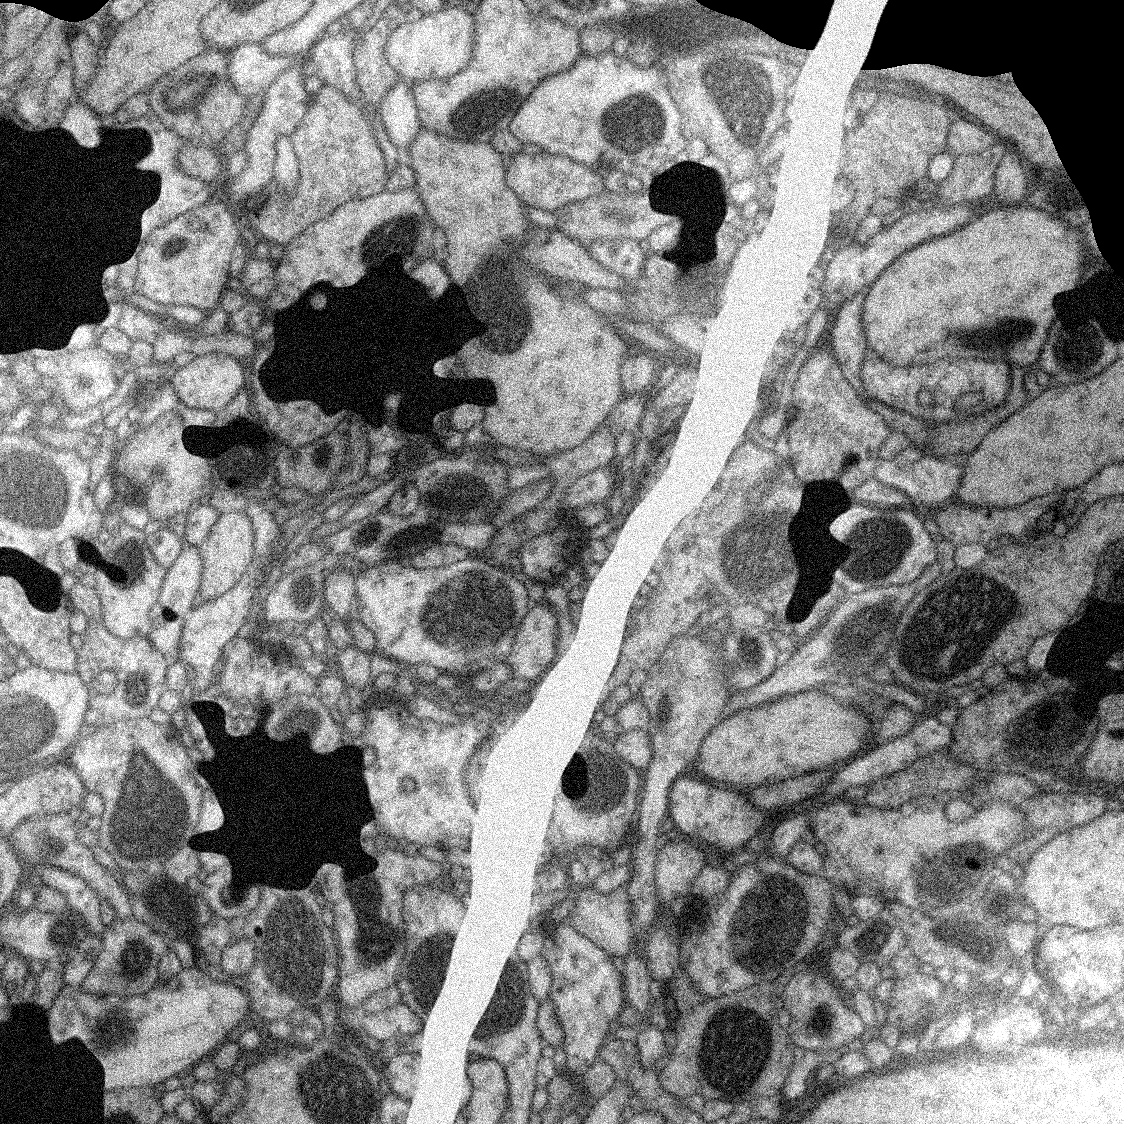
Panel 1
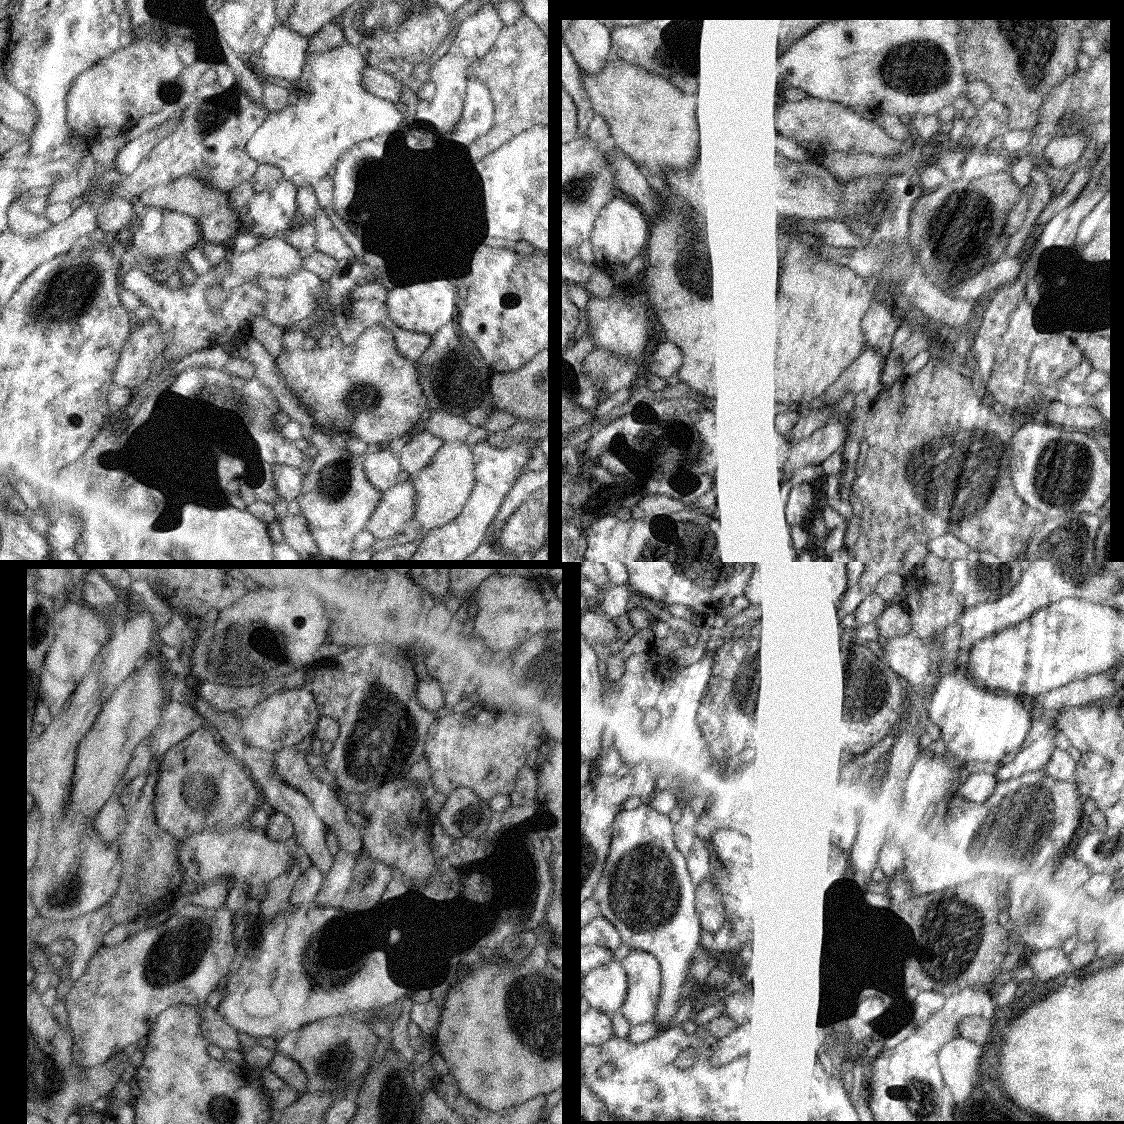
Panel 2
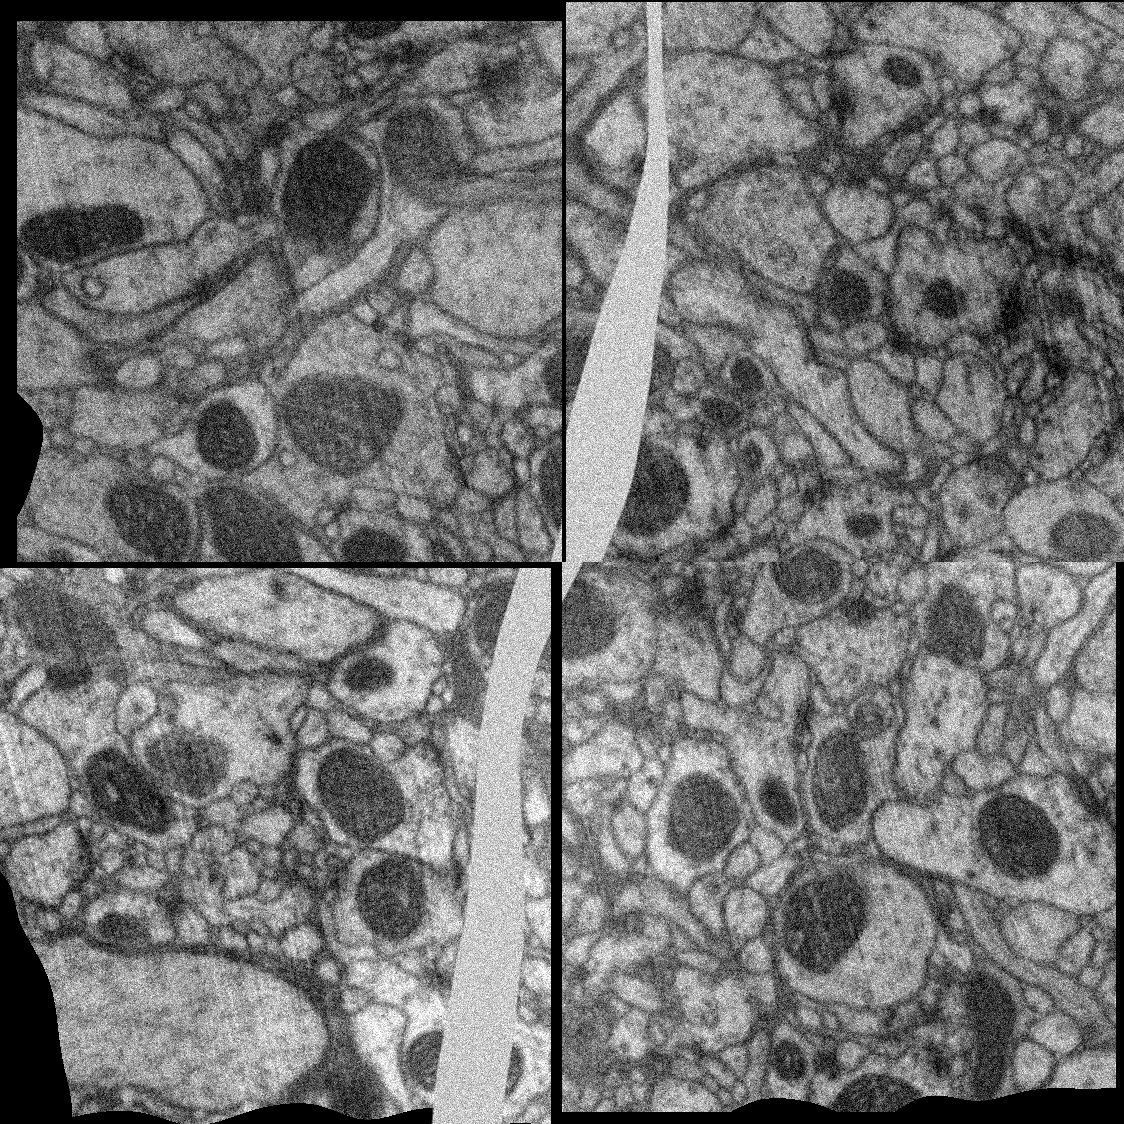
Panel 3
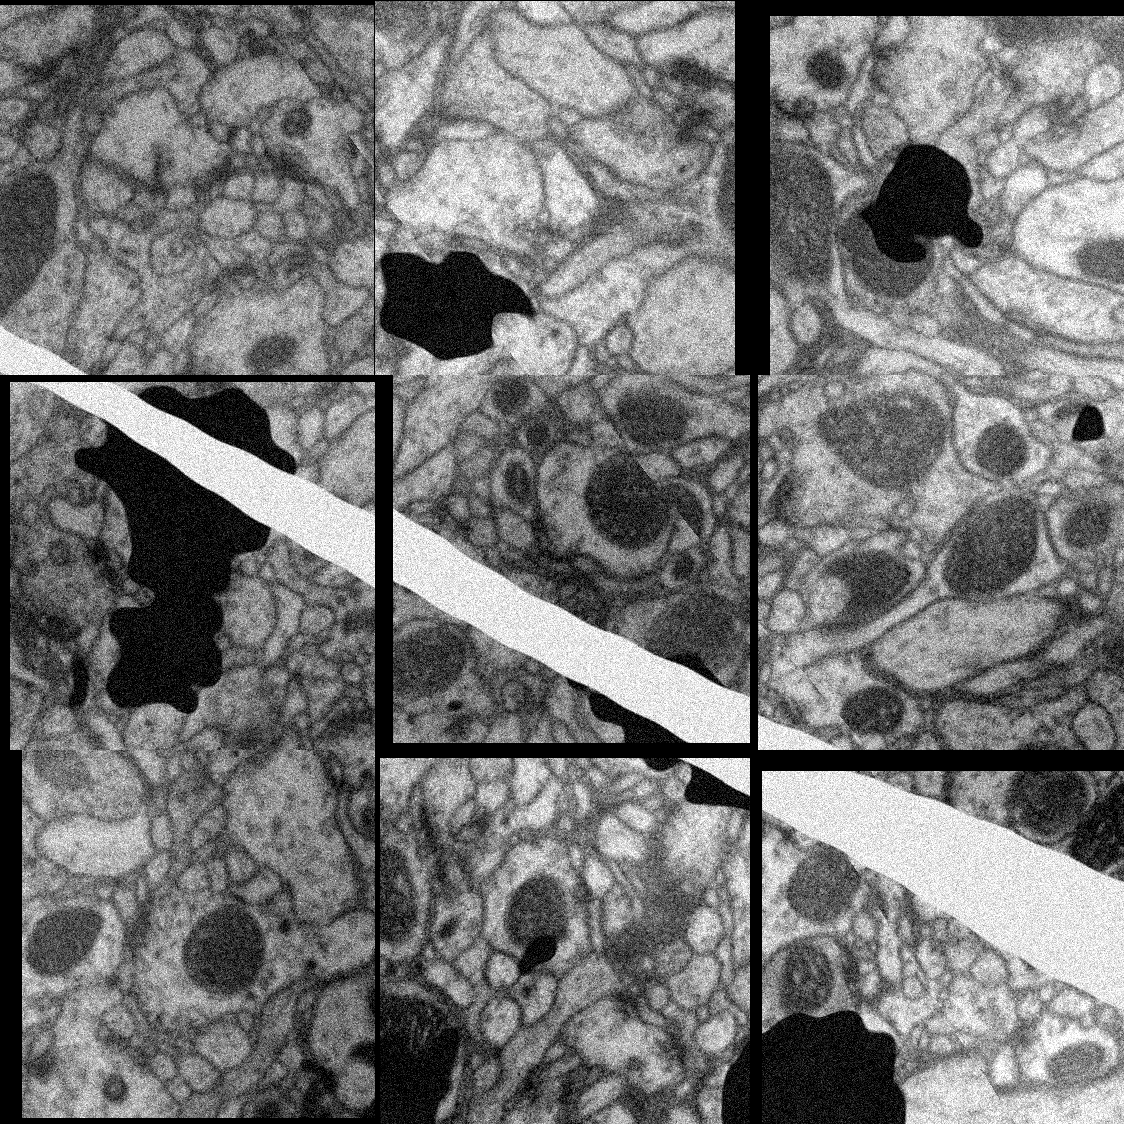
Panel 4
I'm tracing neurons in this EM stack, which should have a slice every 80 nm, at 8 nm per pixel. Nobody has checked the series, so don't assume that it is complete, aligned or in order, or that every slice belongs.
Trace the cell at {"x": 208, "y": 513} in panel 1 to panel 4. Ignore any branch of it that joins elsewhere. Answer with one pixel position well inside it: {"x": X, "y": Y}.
{"x": 339, "y": 416}

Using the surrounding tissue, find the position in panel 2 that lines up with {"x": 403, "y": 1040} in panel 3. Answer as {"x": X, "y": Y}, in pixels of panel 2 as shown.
{"x": 942, "y": 1077}

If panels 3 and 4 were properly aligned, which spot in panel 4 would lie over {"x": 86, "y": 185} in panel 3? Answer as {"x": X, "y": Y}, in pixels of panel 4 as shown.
{"x": 1123, "y": 223}

